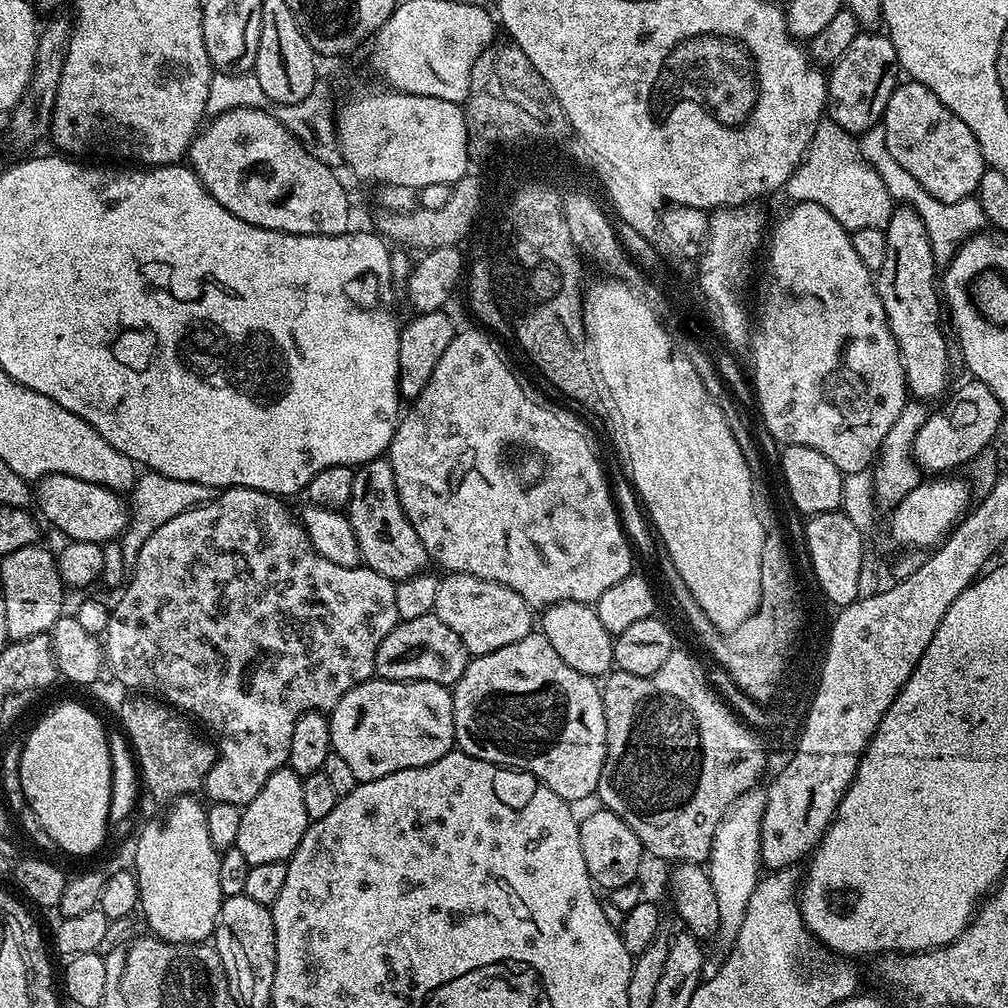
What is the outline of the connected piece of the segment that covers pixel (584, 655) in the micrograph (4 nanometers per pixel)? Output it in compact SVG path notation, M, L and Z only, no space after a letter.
M559 600L557 604L549 604L543 609L541 616L544 617L541 620L539 617L539 631L550 642L550 646L558 650L558 658L562 658L566 666L574 666L574 670L593 678L603 677L613 671L612 641L614 636L606 630L606 626L602 626L593 605Z

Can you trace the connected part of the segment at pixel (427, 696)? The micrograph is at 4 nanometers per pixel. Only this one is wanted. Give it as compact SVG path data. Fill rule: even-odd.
M366 680L350 689L338 702L338 706L332 709L328 725L333 752L349 764L357 782L377 780L398 770L426 766L453 751L456 744L451 691L443 684L425 680Z

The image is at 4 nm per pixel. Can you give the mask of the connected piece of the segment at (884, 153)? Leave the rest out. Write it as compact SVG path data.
M877 126L863 133L859 137L858 143L862 150L862 158L866 158L866 162L870 162L870 166L878 174L878 178L882 178L893 201L904 206L911 206L922 218L937 265L947 265L956 249L968 237L977 235L983 229L980 227L985 227L984 211L976 196L968 196L958 202L938 202L938 198L934 198L926 190L922 190L922 186L918 186L915 178L907 170L902 170L902 165L893 158L890 150L886 150L886 134L883 127Z

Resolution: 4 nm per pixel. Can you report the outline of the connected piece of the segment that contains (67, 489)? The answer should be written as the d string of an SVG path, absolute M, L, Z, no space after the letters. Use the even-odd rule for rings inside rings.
M50 474L35 481L34 504L40 507L39 515L44 515L68 540L103 546L119 541L129 525L130 504L121 493L68 474Z

